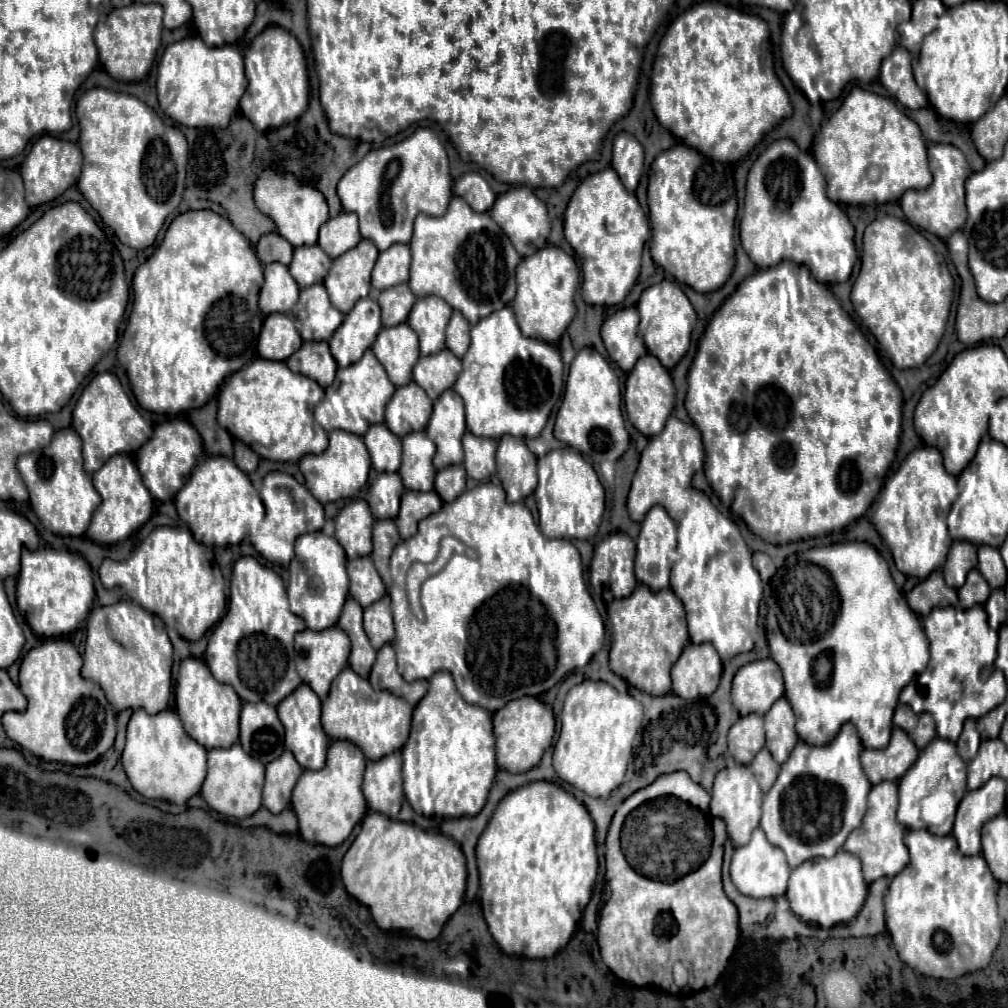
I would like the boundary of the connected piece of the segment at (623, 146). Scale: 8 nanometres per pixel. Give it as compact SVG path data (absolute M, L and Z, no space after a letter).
M619 133L615 137L611 165L627 191L635 193L643 171L643 147L631 133Z

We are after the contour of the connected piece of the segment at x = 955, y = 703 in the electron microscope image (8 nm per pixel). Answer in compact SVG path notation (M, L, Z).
M981 605L971 609L937 607L923 619L923 629L931 643L931 659L927 669L901 691L899 702L907 703L915 713L931 713L937 735L955 741L965 719L987 715L991 709L1001 705L1007 695L1003 673L989 673L985 679L981 677L981 671L995 663L997 631L987 627L987 613Z

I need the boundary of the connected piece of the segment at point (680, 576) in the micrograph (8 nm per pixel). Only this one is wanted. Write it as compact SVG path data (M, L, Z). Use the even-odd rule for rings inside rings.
M691 489L689 507L677 527L677 541L679 541L677 543L677 563L671 569L671 589L683 601L683 607L687 611L691 643L713 643L713 647L719 651L723 661L729 661L731 657L739 653L751 651L755 645L753 633L757 629L757 611L759 611L763 589L761 589L759 573L751 565L751 551L747 549L747 543L741 537L739 525L733 519L727 519L709 501L705 493ZM747 601L755 601L755 613L751 609L751 615L747 609Z

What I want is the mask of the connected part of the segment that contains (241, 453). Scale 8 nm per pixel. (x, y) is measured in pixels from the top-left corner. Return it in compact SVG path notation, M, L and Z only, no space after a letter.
M235 441L235 463L245 471L245 473L253 473L259 465L259 455L253 453L245 443Z

